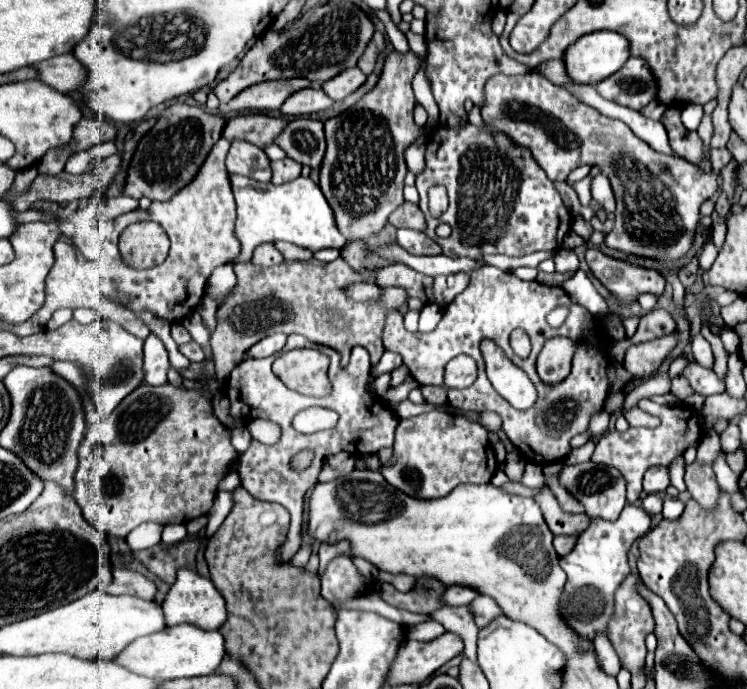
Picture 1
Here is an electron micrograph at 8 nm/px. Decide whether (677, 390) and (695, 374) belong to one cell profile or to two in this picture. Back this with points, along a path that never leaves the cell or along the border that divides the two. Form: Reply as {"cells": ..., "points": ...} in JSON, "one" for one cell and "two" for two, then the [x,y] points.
{"cells":"two","points":[[681,375],[686,377],[686,380],[688,380],[690,386],[692,387],[692,390],[694,390],[695,393]]}

